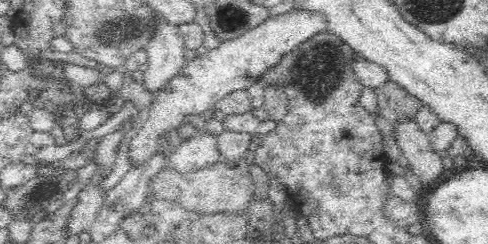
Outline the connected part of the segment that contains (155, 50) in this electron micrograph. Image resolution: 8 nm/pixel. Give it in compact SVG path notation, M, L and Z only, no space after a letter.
M160 17L155 34L145 49L148 52L147 70L139 82L147 93L154 95L164 90L183 71L186 48L177 25L167 23Z

